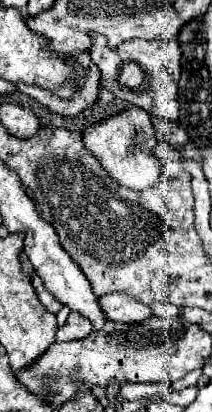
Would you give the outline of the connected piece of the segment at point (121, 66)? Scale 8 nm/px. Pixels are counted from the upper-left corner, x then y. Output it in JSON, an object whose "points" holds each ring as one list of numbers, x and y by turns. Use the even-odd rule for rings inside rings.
{"points":[[93,33,93,39,95,39,95,43,93,43,93,49,89,55,91,55,91,61,101,71,99,85,103,89,107,89,109,93,113,93,117,99,133,103,133,105,145,109,147,113,151,113,153,99,155,99,157,91,161,89,161,85,165,85,169,81,179,81,183,63,181,63,181,49,175,39,171,39,171,41,161,41,161,39,127,41,127,43,119,45,117,51,107,49,107,39,99,37,97,33]]}

